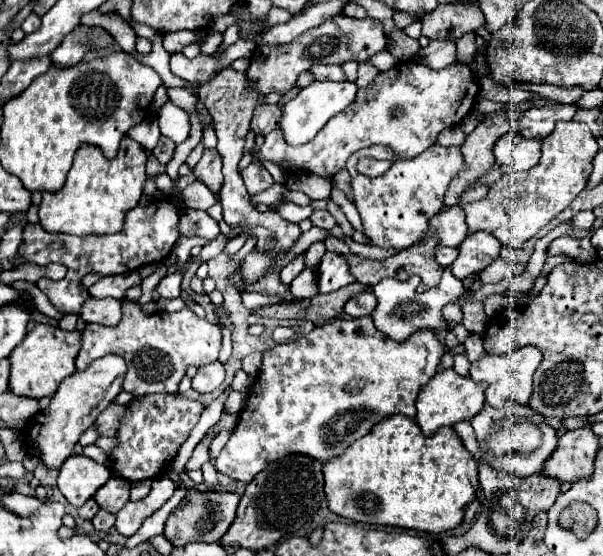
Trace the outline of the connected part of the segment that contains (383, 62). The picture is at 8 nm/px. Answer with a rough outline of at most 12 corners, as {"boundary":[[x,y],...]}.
{"boundary":[[382,50],[370,58],[370,64],[378,70],[396,66],[396,58]]}

